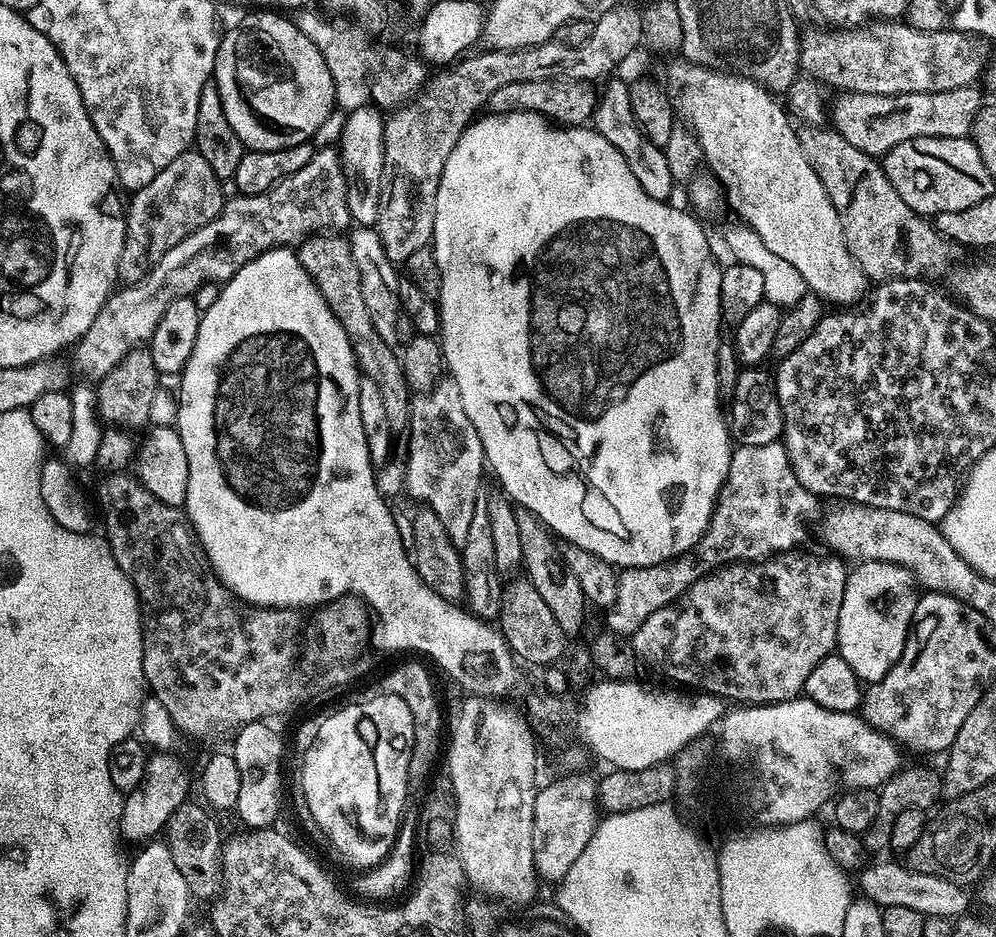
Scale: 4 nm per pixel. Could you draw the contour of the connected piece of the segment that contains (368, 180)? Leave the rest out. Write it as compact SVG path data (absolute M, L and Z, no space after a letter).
M365 106L351 109L344 120L344 129L340 132L339 152L344 161L348 178L348 202L357 206L359 223L364 226L375 225L378 218L378 202L380 201L380 171L384 165L384 122L385 117L379 112Z

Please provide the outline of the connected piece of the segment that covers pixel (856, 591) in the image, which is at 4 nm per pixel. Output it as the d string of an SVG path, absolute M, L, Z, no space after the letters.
M866 560L849 571L842 610L838 610L836 646L846 666L865 685L878 683L898 662L914 627L921 595L916 575L900 564Z

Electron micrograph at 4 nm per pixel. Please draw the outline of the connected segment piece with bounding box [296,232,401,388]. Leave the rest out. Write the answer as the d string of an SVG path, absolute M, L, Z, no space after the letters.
M318 232L305 237L297 247L296 253L303 269L319 286L319 292L326 299L331 312L346 330L357 367L363 375L377 382L378 388L382 387L384 380L390 378L390 368L398 368L401 362L393 345L383 342L378 330L374 328L374 322L370 319L370 310L363 300L358 266L355 265L347 237L332 232Z

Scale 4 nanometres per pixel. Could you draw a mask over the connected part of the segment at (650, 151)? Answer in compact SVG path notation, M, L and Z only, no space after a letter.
M611 80L603 85L604 89L599 89L596 105L592 109L591 127L595 128L598 134L602 134L602 138L606 138L606 142L610 142L610 146L614 146L618 154L622 154L622 158L626 158L626 166L630 166L634 178L638 178L638 186L642 186L642 190L646 190L650 198L667 201L674 181L670 174L670 166L666 163L664 149L647 140L634 122L634 110L630 110L628 84L625 81Z

